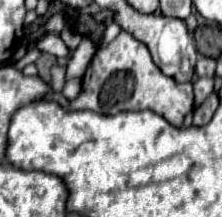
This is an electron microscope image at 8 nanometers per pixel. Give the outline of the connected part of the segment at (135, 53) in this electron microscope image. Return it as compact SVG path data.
M120 31L114 41L98 49L92 57L90 67L82 77L82 91L70 103L70 109L90 109L104 115L116 115L120 111L142 111L150 109L164 117L174 127L182 127L188 111L192 111L192 83L178 83L166 77L152 61L148 47L134 39L128 31Z

